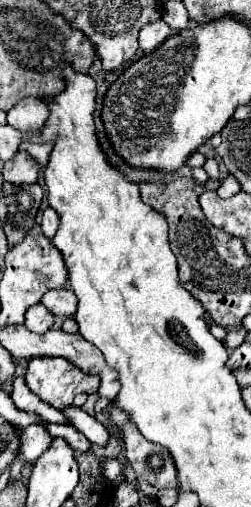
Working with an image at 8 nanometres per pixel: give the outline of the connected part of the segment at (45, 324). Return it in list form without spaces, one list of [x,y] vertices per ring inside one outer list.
[[[40,304],[32,306],[28,312],[26,312],[26,322],[24,326],[30,330],[30,332],[36,332],[36,334],[44,334],[52,328],[54,324],[54,316]]]

